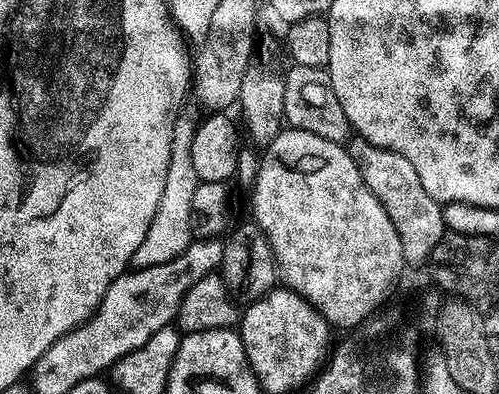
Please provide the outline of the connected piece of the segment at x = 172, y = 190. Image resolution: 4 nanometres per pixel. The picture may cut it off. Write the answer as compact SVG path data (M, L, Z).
M179 115L173 123L172 129L172 153L171 161L168 162L166 184L163 194L159 197L159 205L156 206L155 217L151 221L151 229L147 229L147 237L143 237L139 249L135 249L132 266L150 267L151 265L163 265L179 253L188 249L189 244L194 242L195 232L191 225L191 202L195 197L195 189L198 188L200 179L192 164L191 141L194 140L196 131L196 118Z

